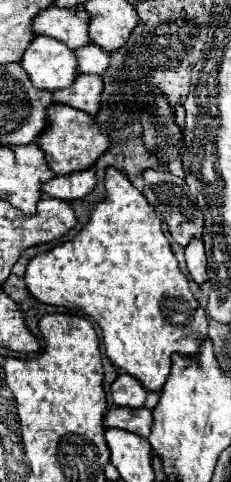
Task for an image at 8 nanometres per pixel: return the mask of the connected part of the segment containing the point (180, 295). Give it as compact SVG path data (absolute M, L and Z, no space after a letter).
M116 167L106 169L104 187L104 199L100 199L90 211L86 227L78 231L72 241L60 243L50 251L34 255L28 261L24 281L28 291L38 301L76 309L92 317L102 329L108 359L118 369L136 377L148 391L160 391L170 375L172 353L196 353L200 341L208 335L208 319L192 295L188 279L178 267L154 207Z

